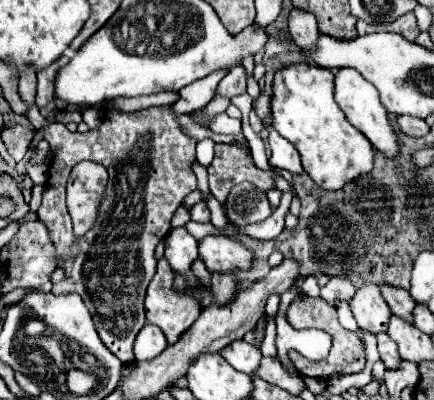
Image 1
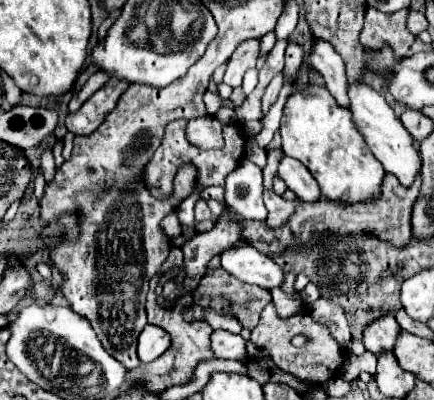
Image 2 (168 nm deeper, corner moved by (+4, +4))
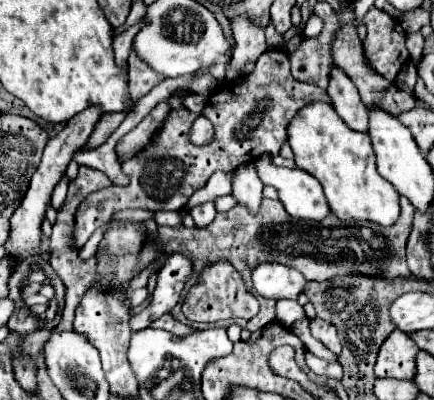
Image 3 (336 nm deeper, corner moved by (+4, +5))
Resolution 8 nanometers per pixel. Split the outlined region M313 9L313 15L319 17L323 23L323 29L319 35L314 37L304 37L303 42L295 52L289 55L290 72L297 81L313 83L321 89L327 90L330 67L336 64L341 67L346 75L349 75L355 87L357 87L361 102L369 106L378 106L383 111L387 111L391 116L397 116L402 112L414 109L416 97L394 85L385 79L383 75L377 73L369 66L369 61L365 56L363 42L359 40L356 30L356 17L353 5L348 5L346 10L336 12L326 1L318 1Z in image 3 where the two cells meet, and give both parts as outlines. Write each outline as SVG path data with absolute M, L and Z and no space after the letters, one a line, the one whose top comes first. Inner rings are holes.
M318 1L313 9L313 15L319 17L323 23L323 29L319 35L314 37L304 37L303 42L298 46L295 52L289 55L290 72L294 79L297 81L313 83L318 85L321 89L327 90L330 67L334 64L331 55L331 43L336 34L337 28L342 24L356 24L356 17L354 15L353 5L348 5L346 10L342 12L336 12L331 8L331 5L327 4L326 1Z
M342 24L337 28L336 34L331 43L331 55L338 67L341 67L342 71L346 75L349 75L351 81L355 87L357 87L361 102L369 108L369 106L378 106L383 111L387 111L391 116L397 116L402 112L414 109L416 97L413 94L409 94L394 85L394 83L385 79L383 75L377 73L375 69L369 66L369 61L365 56L365 49L363 48L363 42L359 40L356 24Z

